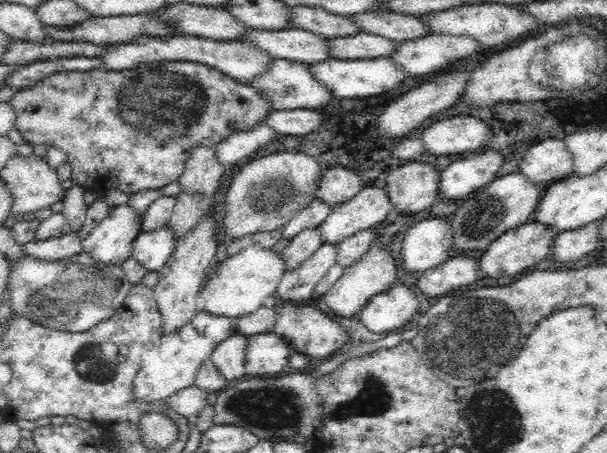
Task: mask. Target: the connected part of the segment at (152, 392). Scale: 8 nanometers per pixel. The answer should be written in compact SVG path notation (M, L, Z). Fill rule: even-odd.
M190 323L182 327L177 333L162 337L161 343L148 349L142 356L143 361L133 382L133 395L139 402L155 404L158 401L169 399L173 394L194 385L194 378L199 368L205 362L211 361L213 350L217 343L212 337L207 337Z

